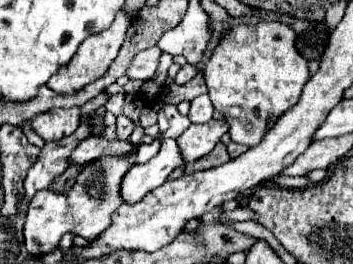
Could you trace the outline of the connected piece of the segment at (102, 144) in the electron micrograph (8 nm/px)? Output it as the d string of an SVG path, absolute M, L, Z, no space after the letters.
M90 136L84 138L68 156L68 164L84 164L84 162L92 162L96 158L102 158L104 154L124 154L128 150L132 150L134 144L130 140L106 140L106 138L98 138L98 136Z

